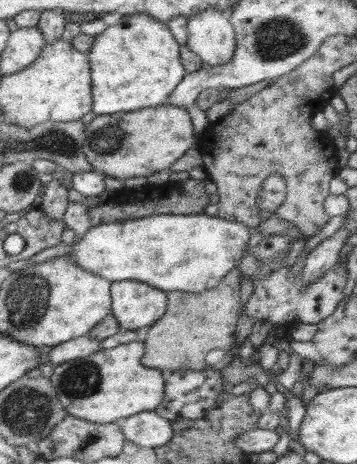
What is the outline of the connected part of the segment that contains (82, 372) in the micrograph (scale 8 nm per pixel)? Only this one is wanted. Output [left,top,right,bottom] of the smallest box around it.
[51,342,167,424]

